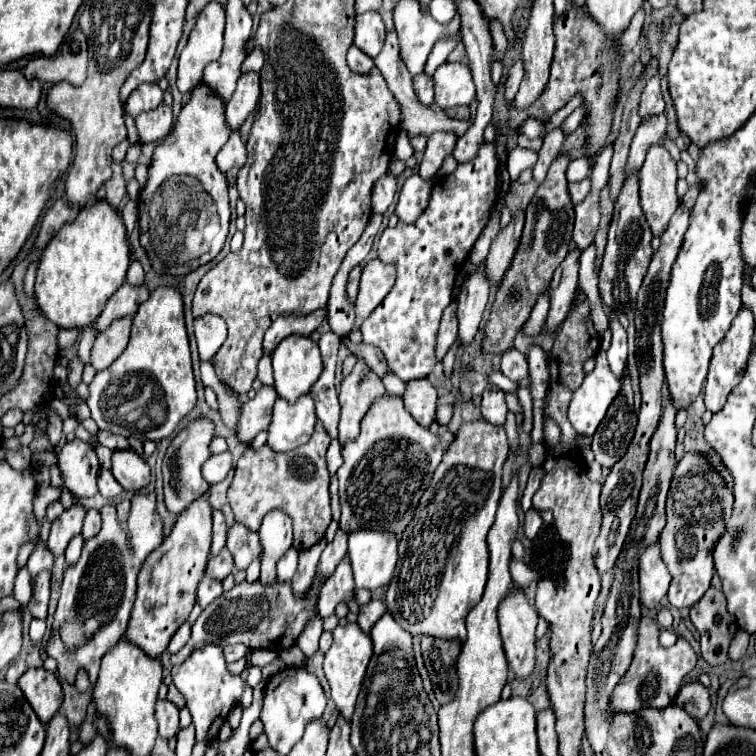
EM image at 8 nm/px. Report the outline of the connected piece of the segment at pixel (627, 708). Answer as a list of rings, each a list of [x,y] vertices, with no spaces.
[[[643,616],[639,624],[639,640],[637,640],[633,662],[627,674],[623,676],[621,684],[615,686],[615,692],[611,694],[613,712],[637,712],[641,708],[669,706],[675,700],[683,678],[695,668],[697,654],[685,638],[677,638],[677,642],[671,648],[663,648],[659,646],[657,636],[659,636],[659,624]]]

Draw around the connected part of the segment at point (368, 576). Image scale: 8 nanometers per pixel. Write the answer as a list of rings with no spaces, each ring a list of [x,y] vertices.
[[[359,530],[349,536],[347,554],[353,566],[355,588],[377,590],[391,582],[397,564],[397,538],[391,532]]]

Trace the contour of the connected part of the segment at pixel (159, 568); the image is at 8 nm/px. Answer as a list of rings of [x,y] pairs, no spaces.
[[[203,496],[199,498],[199,502],[191,504],[191,508],[179,514],[173,532],[163,540],[163,544],[157,550],[153,550],[147,556],[137,578],[137,598],[125,636],[151,658],[161,656],[165,652],[175,630],[187,620],[195,604],[197,584],[203,578],[205,564],[209,560],[209,546],[211,506]]]

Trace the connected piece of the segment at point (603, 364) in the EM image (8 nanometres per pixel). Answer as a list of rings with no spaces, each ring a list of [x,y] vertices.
[[[609,329],[601,335],[595,370],[585,376],[583,384],[573,392],[573,400],[569,404],[569,422],[581,434],[593,434],[597,430],[611,400],[621,388],[619,378],[615,378],[607,366],[606,353],[611,336]]]

